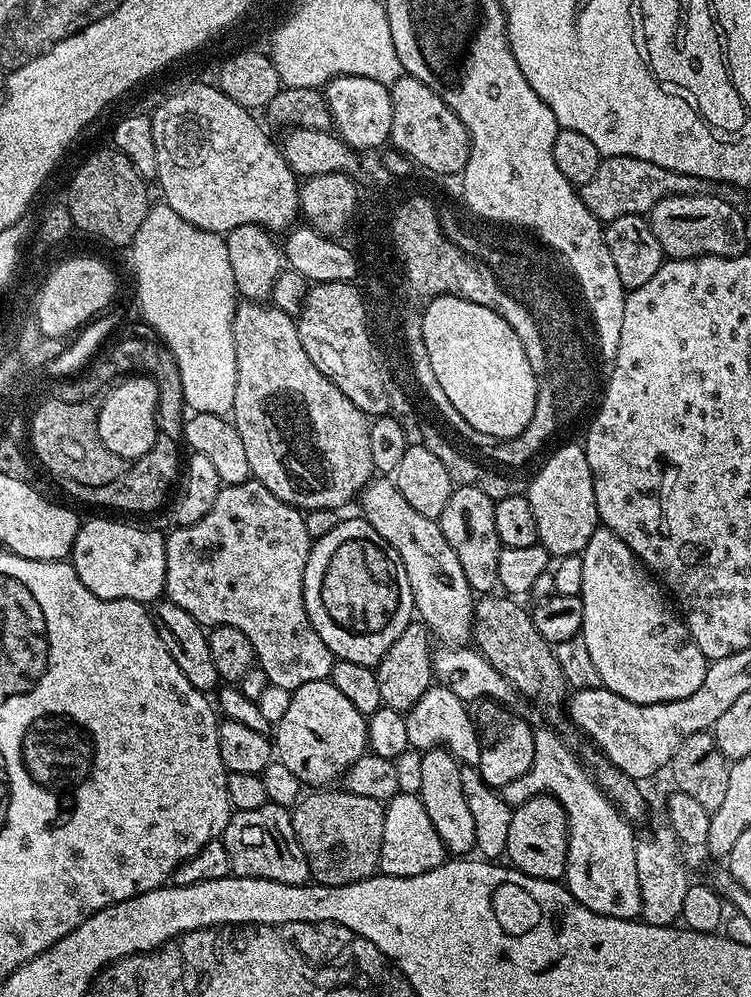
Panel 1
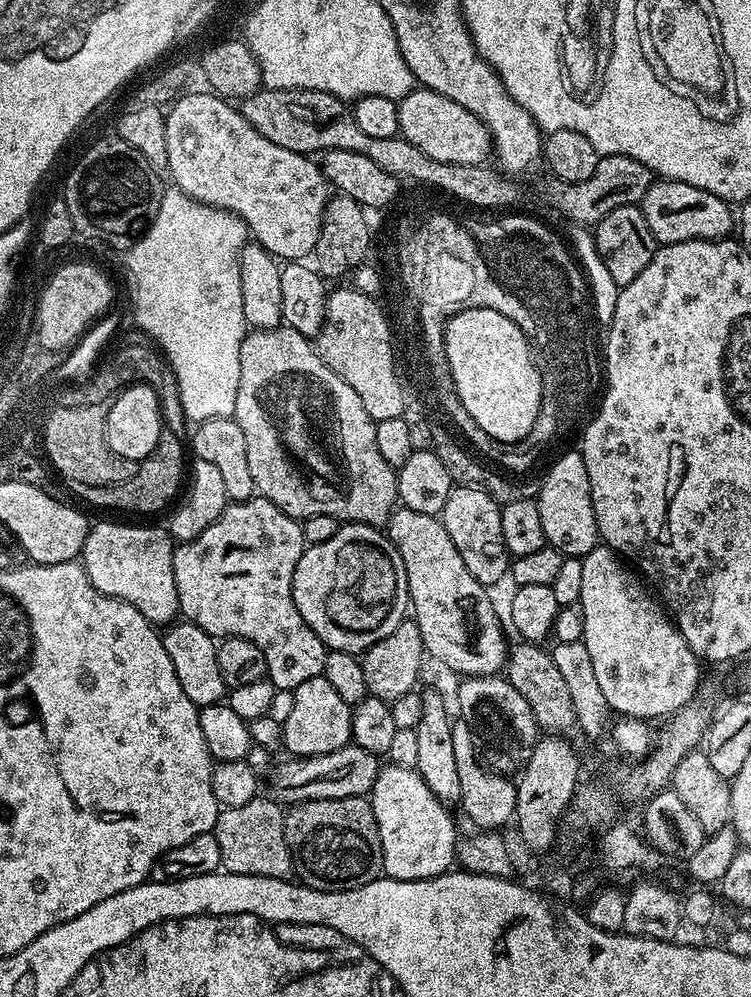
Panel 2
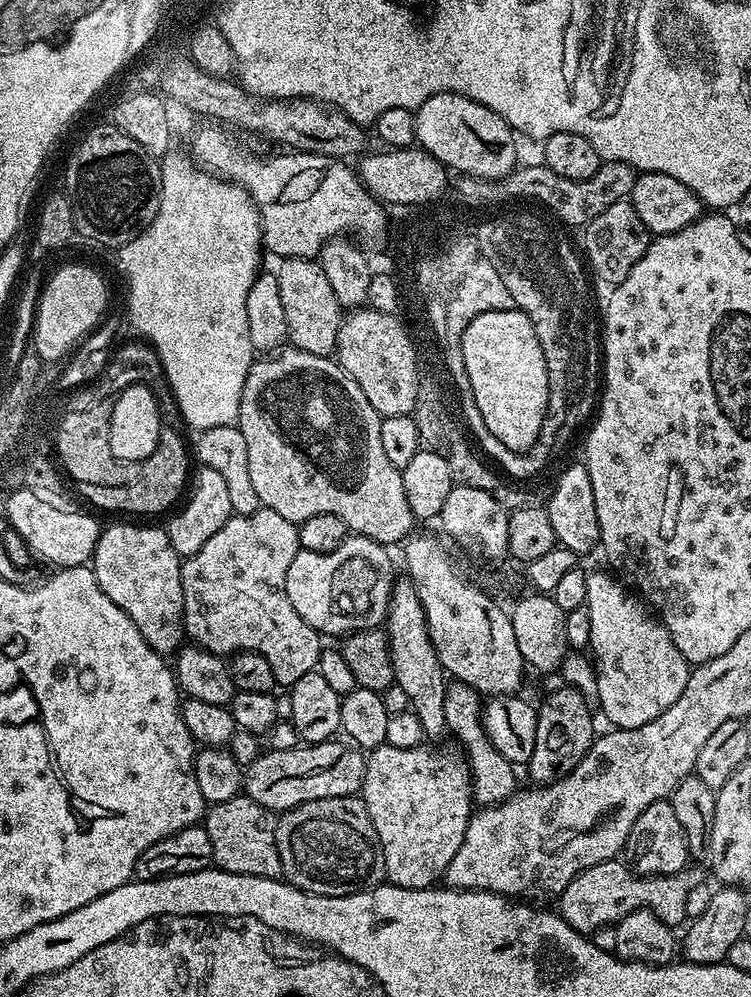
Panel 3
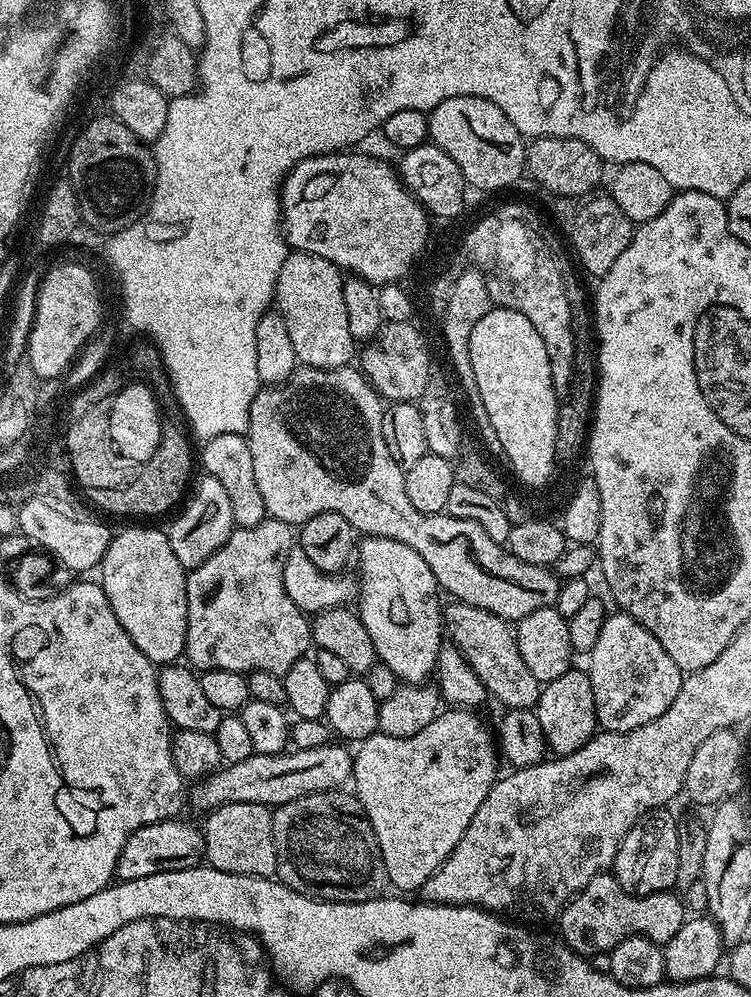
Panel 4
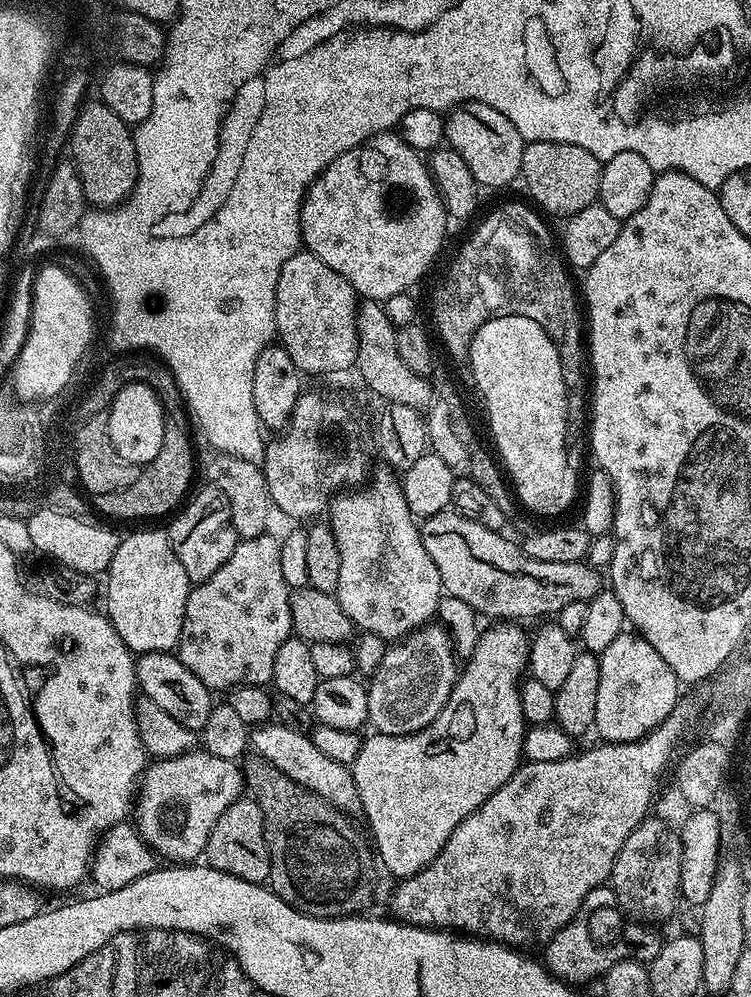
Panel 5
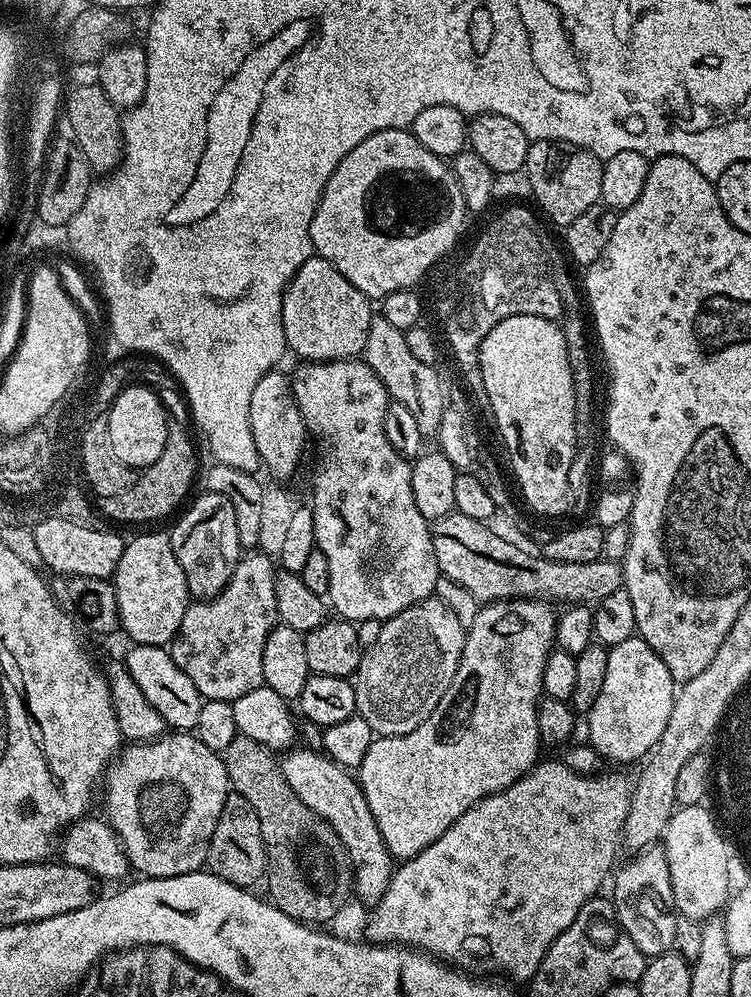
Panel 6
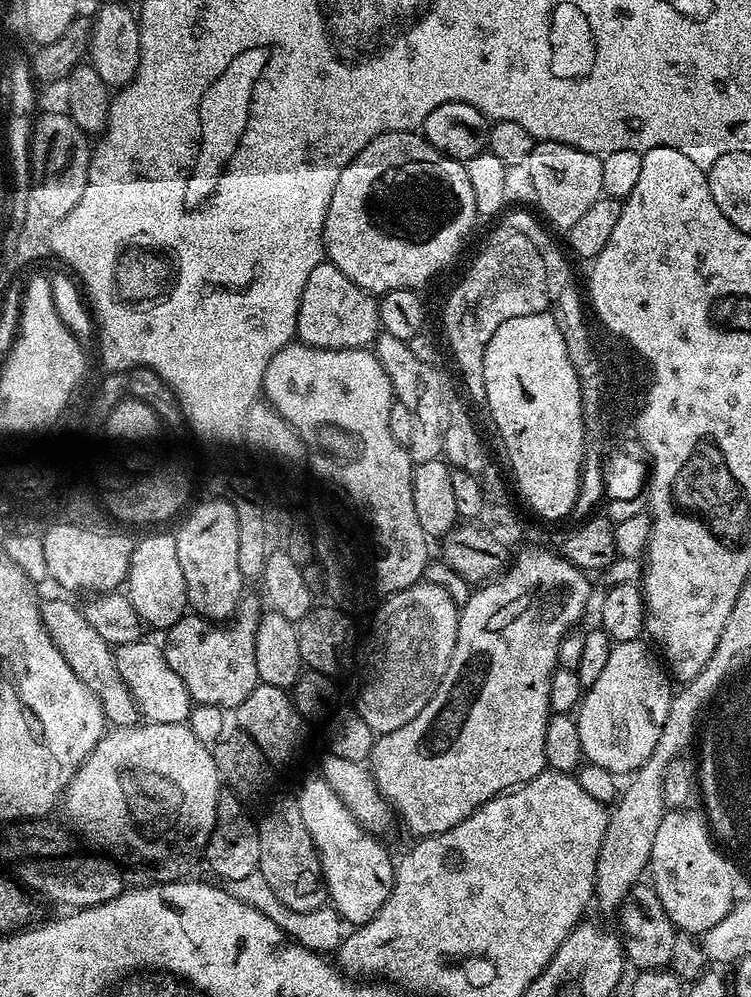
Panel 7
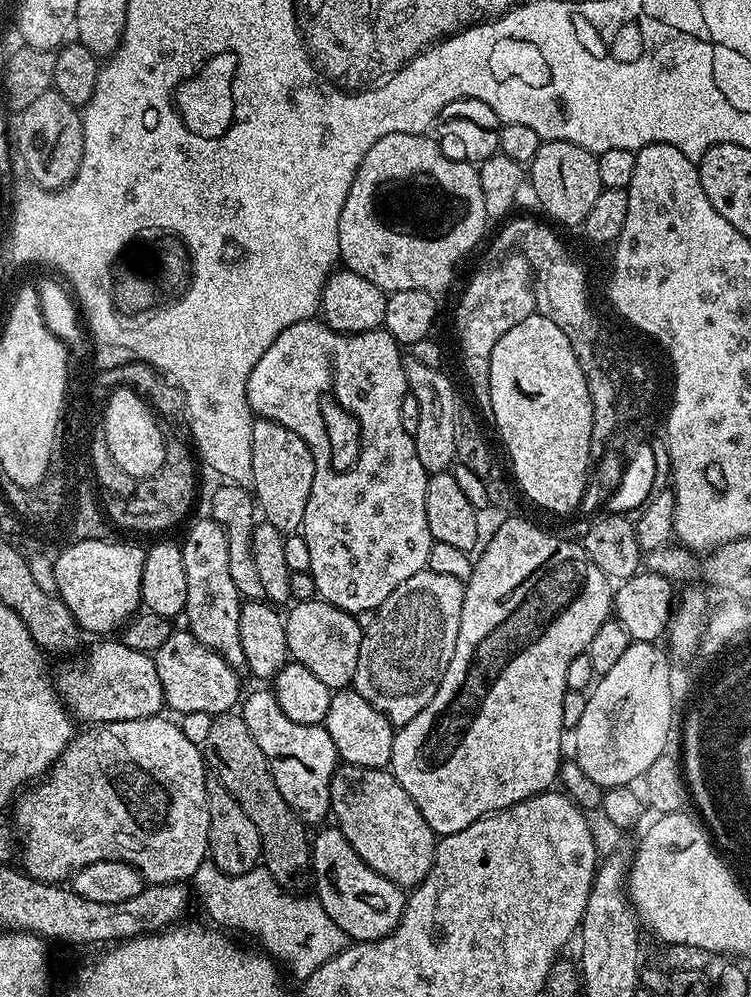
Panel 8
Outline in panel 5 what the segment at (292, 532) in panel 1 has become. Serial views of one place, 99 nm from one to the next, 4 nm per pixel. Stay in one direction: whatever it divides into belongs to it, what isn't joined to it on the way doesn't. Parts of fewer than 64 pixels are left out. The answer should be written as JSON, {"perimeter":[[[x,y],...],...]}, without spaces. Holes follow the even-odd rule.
{"perimeter":[[[272,534],[240,540],[234,554],[230,554],[230,558],[218,568],[217,573],[189,591],[178,645],[180,661],[209,690],[231,690],[241,688],[244,684],[271,685],[278,646],[282,646],[282,642],[293,635],[289,595],[288,583],[282,578],[280,540],[272,537]]]}

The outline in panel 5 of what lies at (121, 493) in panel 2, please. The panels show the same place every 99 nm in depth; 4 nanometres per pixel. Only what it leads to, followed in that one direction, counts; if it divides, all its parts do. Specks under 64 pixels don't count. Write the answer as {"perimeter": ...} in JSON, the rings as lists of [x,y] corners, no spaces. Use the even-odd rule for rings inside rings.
{"perimeter":[[[164,384],[164,396],[168,396],[168,408],[164,411],[164,420],[172,420],[172,424],[168,424],[168,440],[162,438],[162,450],[158,450],[158,458],[143,465],[135,473],[132,483],[125,484],[116,492],[95,497],[94,503],[102,515],[113,516],[116,520],[144,520],[147,516],[166,515],[167,517],[185,503],[186,498],[181,496],[180,492],[187,497],[190,490],[184,484],[190,489],[194,484],[192,475],[192,471],[196,468],[196,456],[192,453],[194,440],[192,436],[184,440],[190,434],[190,427],[188,427],[189,417],[186,415],[186,405],[179,388],[172,392],[172,388]],[[184,412],[186,417],[184,417]]]}

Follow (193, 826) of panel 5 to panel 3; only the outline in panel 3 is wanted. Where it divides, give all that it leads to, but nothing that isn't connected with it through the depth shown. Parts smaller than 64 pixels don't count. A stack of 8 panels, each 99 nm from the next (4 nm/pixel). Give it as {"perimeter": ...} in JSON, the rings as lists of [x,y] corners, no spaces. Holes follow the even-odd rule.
{"perimeter":[[[333,738],[331,740],[324,740],[320,744],[306,744],[301,743],[290,750],[264,750],[261,751],[260,757],[254,763],[247,765],[244,773],[244,791],[243,795],[250,797],[254,802],[258,802],[258,806],[268,809],[273,814],[283,814],[290,808],[296,808],[300,804],[306,802],[314,802],[318,798],[342,798],[343,796],[357,795],[364,787],[364,761],[366,759],[365,753],[361,749],[353,746],[351,743],[343,742],[339,744],[339,739]]]}

